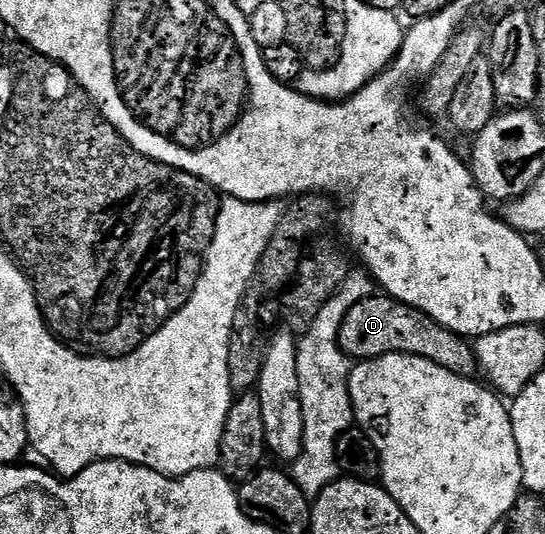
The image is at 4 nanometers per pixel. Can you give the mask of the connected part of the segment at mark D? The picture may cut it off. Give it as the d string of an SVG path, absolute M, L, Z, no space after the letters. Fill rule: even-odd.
M374 294L358 302L358 306L354 306L350 314L346 314L340 331L340 349L356 362L405 352L411 356L426 358L459 376L472 378L478 372L476 353L465 337L446 330L446 326L434 322L434 318L422 314L418 309L400 304L391 296L383 294Z

